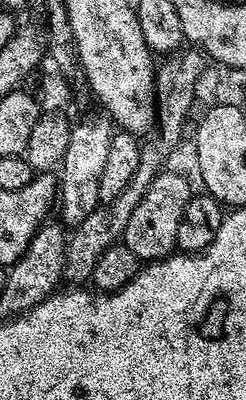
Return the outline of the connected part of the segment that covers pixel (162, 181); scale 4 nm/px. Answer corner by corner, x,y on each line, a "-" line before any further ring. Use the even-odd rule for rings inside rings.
162,170
161,174
155,177
155,181
151,181
147,193
143,193
143,199
139,201
139,205
135,205
127,221
123,241
139,261
166,258
174,254
177,245
179,221
189,204
191,188
183,176
169,170

